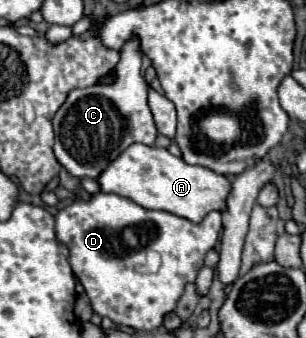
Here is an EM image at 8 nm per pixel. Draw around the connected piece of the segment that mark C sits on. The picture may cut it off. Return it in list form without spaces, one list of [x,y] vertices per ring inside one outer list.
[[[120,67],[116,71],[116,81],[114,83],[96,83],[92,87],[86,89],[74,89],[68,93],[66,101],[62,103],[62,107],[56,111],[56,115],[52,117],[52,125],[54,125],[54,155],[58,159],[58,163],[72,175],[72,177],[92,177],[96,179],[118,155],[122,155],[122,151],[126,151],[126,147],[130,147],[132,143],[144,143],[148,147],[154,145],[158,129],[156,123],[152,119],[148,101],[146,101],[146,81],[140,75],[138,67]]]

